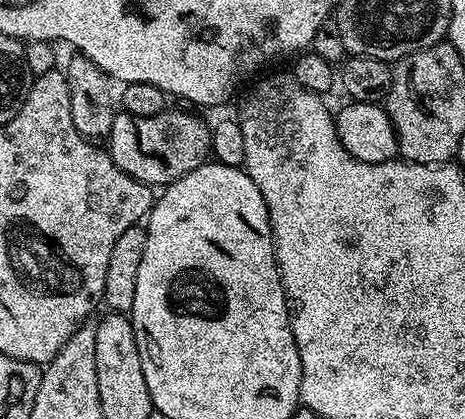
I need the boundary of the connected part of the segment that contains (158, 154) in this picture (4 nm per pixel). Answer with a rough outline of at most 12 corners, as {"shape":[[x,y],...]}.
{"shape":[[117,113],[114,164],[153,188],[203,166],[212,132],[196,114]]}

